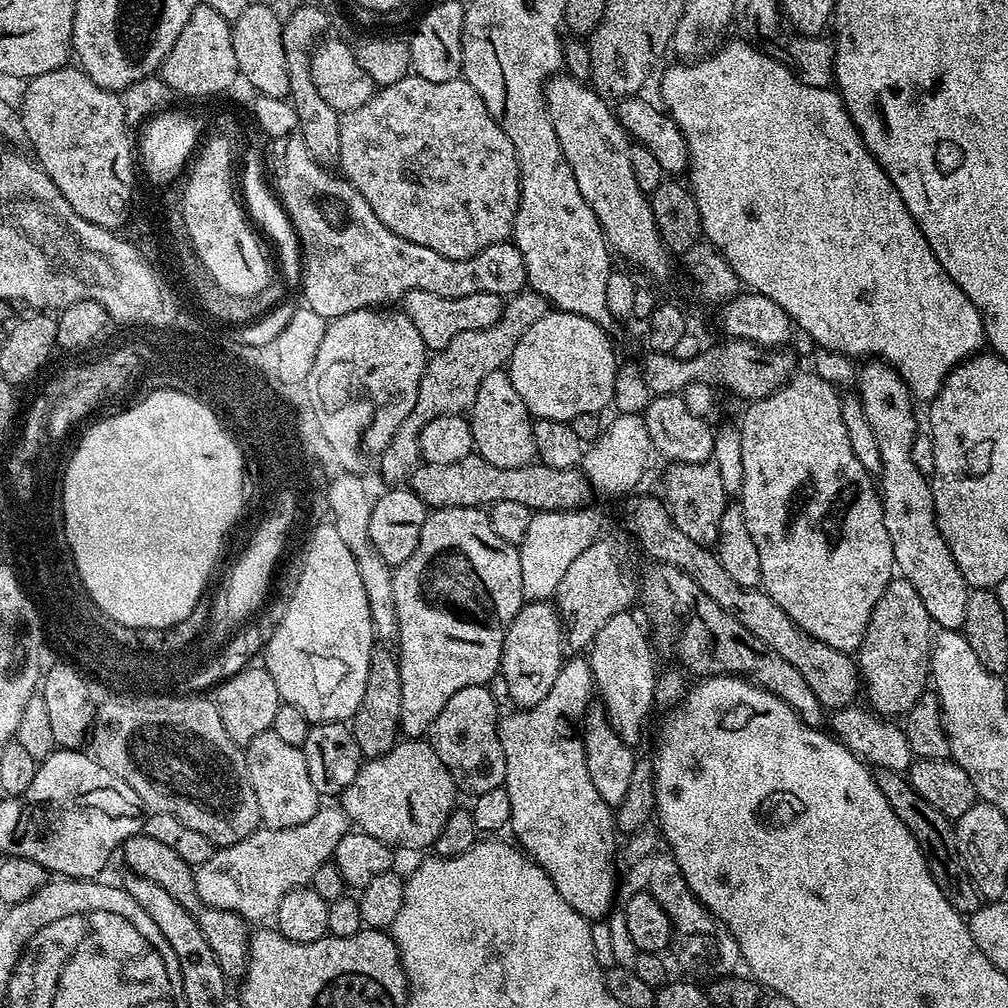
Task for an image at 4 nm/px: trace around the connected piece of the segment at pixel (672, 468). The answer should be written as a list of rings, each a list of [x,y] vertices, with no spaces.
[[[712,462],[707,464],[669,463],[664,472],[662,499],[670,518],[686,538],[705,546],[715,545],[720,533],[720,519],[726,507],[722,477]]]

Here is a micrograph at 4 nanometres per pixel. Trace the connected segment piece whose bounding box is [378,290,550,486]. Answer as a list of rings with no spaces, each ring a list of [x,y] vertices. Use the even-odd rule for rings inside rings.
[[[531,290],[517,292],[505,303],[494,326],[486,326],[482,330],[466,330],[458,334],[458,338],[454,338],[450,346],[439,349],[429,359],[422,374],[422,382],[418,386],[414,410],[406,414],[402,426],[398,426],[394,438],[390,438],[386,450],[378,458],[380,476],[385,480],[385,485],[400,486],[411,477],[413,470],[421,463],[420,435],[426,422],[434,422],[434,418],[443,416],[467,413],[478,394],[478,386],[482,386],[482,378],[486,378],[486,374],[501,371],[514,354],[518,338],[522,338],[522,334],[526,334],[526,330],[530,330],[530,326],[534,326],[534,322],[538,322],[538,318],[542,318],[549,311],[549,302],[542,294]]]

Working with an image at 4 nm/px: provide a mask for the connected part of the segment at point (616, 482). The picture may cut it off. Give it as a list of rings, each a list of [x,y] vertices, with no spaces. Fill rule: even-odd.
[[[619,413],[613,417],[609,424],[607,421],[600,437],[587,445],[582,471],[590,478],[597,493],[605,492],[608,496],[623,497],[631,493],[635,489],[632,487],[643,478],[644,471],[648,468],[648,459],[654,456],[654,449],[650,442],[650,430],[646,430],[646,422],[641,413]]]

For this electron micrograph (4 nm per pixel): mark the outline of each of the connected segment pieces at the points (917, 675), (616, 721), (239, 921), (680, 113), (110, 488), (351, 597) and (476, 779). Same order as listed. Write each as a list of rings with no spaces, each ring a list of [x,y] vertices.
[[[892,579],[870,614],[864,640],[854,656],[871,711],[878,716],[900,718],[918,702],[930,684],[933,639],[934,625],[922,598],[918,598],[918,590],[908,580]]]
[[[628,610],[615,612],[592,639],[586,659],[592,671],[592,682],[598,700],[600,696],[599,703],[608,715],[614,734],[618,734],[618,738],[622,738],[622,742],[629,746],[636,746],[644,732],[644,719],[656,704],[658,667],[652,661],[654,648],[646,635],[645,625],[640,625],[632,614]]]
[[[137,834],[128,837],[122,845],[124,852],[124,864],[127,871],[134,876],[141,876],[150,882],[156,882],[170,894],[170,898],[178,898],[186,910],[195,915],[198,926],[218,962],[218,966],[224,971],[225,977],[239,977],[243,973],[245,963],[248,959],[248,942],[250,939],[249,921],[230,910],[209,908],[201,905],[199,895],[195,890],[195,871],[193,865],[182,862],[174,850],[162,846],[162,842],[154,838]]]
[[[730,40],[699,62],[685,64],[682,70],[668,67],[660,90],[665,99],[663,107],[682,130],[688,143],[689,169],[686,180],[698,202],[703,239],[713,244],[726,258],[726,262],[730,262],[734,274],[745,289],[770,298],[770,302],[778,302],[778,306],[786,310],[793,325],[799,331],[801,328],[813,340],[817,349],[834,351],[851,358],[879,358],[891,364],[900,373],[917,401],[931,402],[944,385],[944,379],[952,373],[952,369],[969,356],[977,355],[985,347],[986,337],[980,312],[974,302],[970,302],[970,298],[962,294],[950,274],[942,270],[938,258],[934,258],[922,230],[914,222],[906,202],[902,202],[902,194],[898,194],[894,182],[890,182],[882,166],[864,145],[864,140],[854,126],[839,91],[831,87],[807,85],[787,63],[779,64],[774,57],[751,48],[744,40]]]
[[[155,389],[149,394],[147,403],[140,405],[136,411],[119,419],[99,423],[99,427],[87,436],[76,453],[76,459],[68,469],[67,488],[65,488],[65,504],[67,505],[68,536],[71,537],[72,548],[75,548],[76,560],[79,561],[80,572],[91,588],[92,594],[100,604],[112,612],[117,620],[123,620],[128,628],[170,628],[175,624],[183,624],[205,595],[204,587],[212,576],[212,567],[220,556],[220,547],[224,544],[224,535],[232,528],[232,523],[245,511],[240,505],[240,492],[243,487],[244,458],[236,439],[229,429],[216,416],[216,409],[205,404],[197,395],[180,392],[178,389]]]
[[[321,522],[316,525],[307,537],[306,543],[303,545],[303,559],[300,560],[300,584],[294,586],[294,599],[292,600],[292,609],[286,612],[286,618],[283,619],[282,624],[276,626],[272,636],[269,638],[267,644],[262,649],[262,666],[270,674],[270,678],[274,678],[274,686],[278,686],[278,694],[283,703],[290,706],[298,706],[298,710],[302,710],[302,714],[312,724],[325,724],[326,722],[348,722],[351,721],[352,715],[358,710],[358,702],[362,702],[362,694],[366,694],[366,674],[370,674],[370,654],[374,647],[374,633],[372,631],[372,619],[370,618],[370,602],[366,602],[366,586],[362,586],[362,574],[358,574],[358,562],[354,558],[354,554],[350,554],[350,549],[346,547],[346,542],[342,542],[342,537],[339,536],[338,530],[330,522]]]
[[[466,686],[442,706],[438,718],[434,718],[430,729],[430,743],[433,750],[442,758],[446,770],[454,778],[457,789],[461,793],[469,792],[469,797],[475,798],[478,794],[486,794],[486,790],[494,790],[504,786],[506,778],[506,758],[502,754],[502,742],[500,741],[500,729],[498,727],[498,715],[496,716],[498,702],[490,694],[487,686]]]

